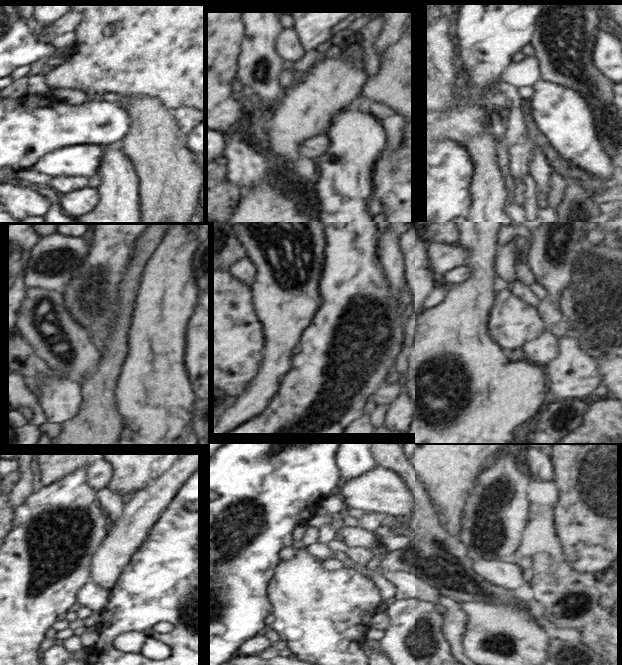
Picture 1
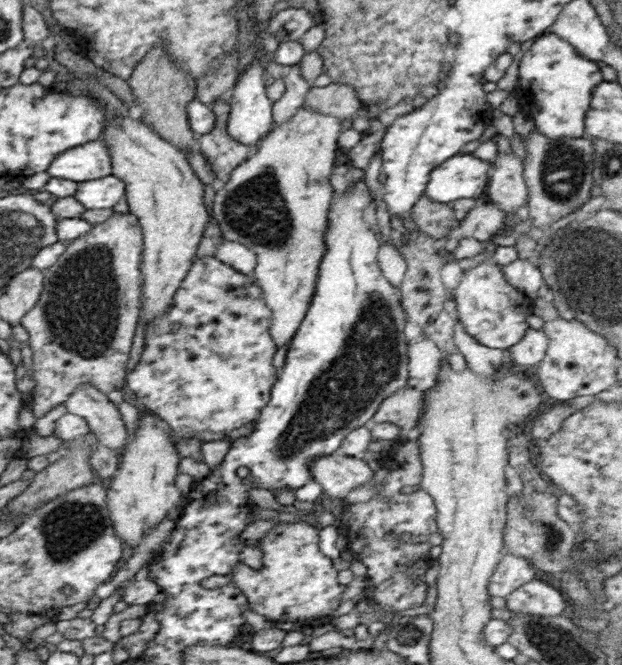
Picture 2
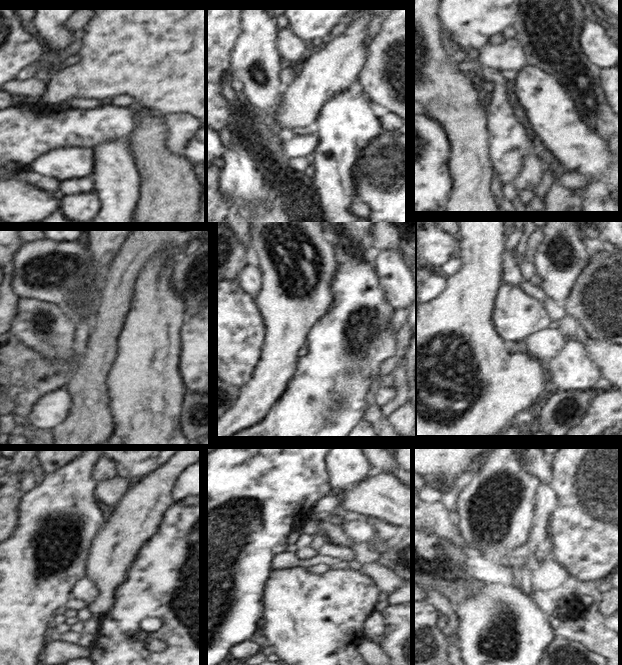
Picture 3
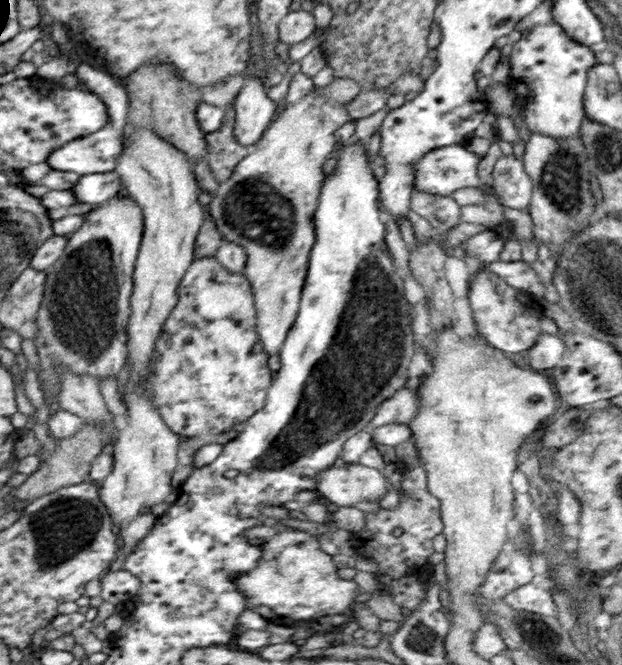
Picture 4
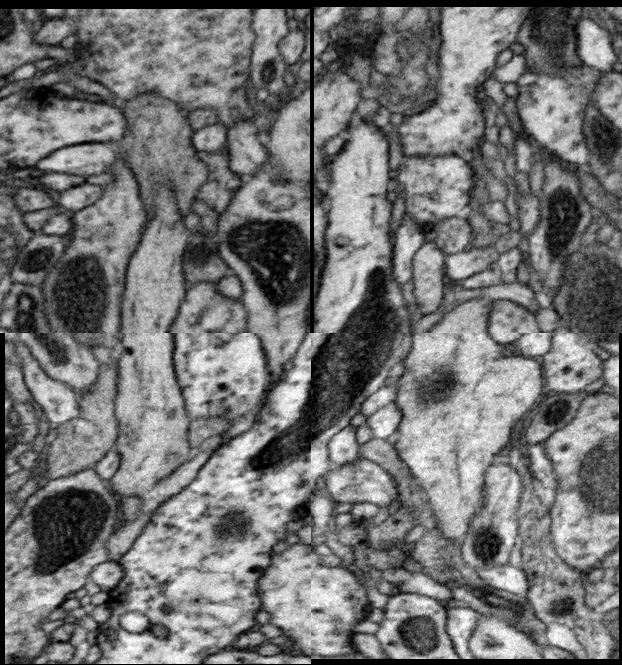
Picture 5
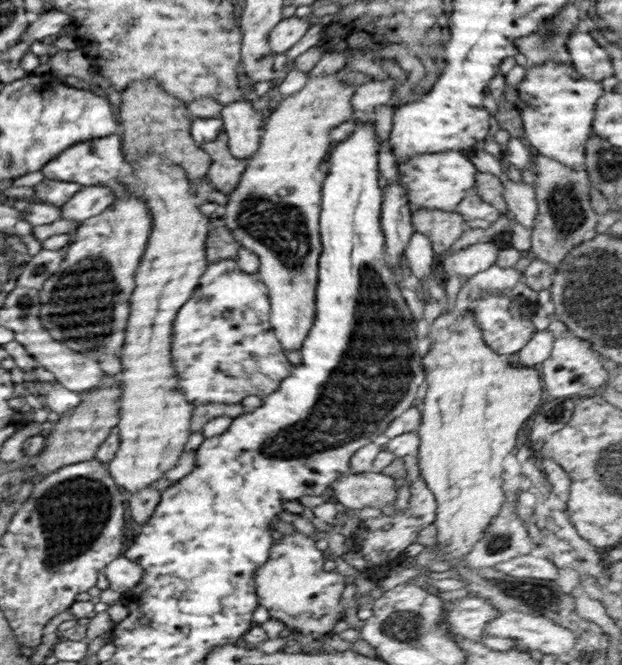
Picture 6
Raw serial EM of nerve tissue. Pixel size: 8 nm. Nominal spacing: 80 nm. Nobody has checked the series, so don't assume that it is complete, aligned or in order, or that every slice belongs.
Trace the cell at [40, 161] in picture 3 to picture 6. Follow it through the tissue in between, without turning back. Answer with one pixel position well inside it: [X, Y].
[99, 161]

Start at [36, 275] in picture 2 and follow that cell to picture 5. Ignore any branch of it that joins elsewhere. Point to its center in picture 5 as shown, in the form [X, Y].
[23, 315]

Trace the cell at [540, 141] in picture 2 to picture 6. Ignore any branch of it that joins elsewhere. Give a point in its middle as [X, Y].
[566, 218]

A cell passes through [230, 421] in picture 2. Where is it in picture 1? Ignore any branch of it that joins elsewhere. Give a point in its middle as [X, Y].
[223, 345]

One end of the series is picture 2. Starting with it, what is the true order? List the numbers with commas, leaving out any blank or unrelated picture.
2, 4, 6, 5, 1, 3

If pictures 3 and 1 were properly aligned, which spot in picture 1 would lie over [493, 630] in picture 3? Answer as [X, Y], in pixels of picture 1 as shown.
[492, 625]

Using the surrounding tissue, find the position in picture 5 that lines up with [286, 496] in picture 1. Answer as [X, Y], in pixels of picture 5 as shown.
[282, 497]

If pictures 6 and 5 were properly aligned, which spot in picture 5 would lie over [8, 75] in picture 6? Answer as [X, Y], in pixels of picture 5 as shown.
[7, 87]

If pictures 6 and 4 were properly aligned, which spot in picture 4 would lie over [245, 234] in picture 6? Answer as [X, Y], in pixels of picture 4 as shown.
[231, 233]

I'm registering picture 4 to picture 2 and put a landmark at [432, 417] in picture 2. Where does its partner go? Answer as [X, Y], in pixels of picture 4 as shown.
[437, 420]

